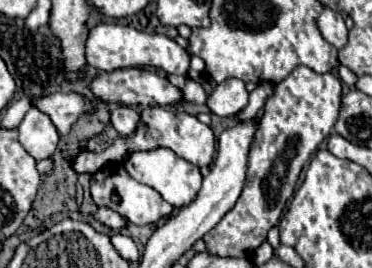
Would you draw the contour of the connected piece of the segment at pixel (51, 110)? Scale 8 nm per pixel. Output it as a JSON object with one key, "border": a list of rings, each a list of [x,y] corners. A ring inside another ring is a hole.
{"border":[[[69,92],[69,94],[47,94],[41,96],[33,102],[33,106],[37,106],[37,110],[41,110],[43,114],[47,114],[51,118],[51,122],[55,124],[55,128],[59,130],[59,134],[67,134],[73,126],[73,122],[87,110],[91,110],[91,104],[83,100],[81,94]]]}

